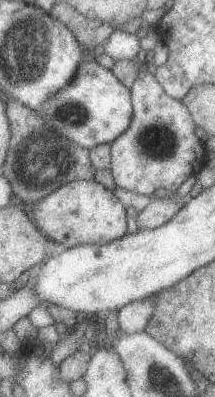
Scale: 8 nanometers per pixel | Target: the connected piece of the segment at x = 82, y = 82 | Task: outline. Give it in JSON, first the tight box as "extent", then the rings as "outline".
{"extent":[38,61,134,149],"outline":[[[98,61],[82,63],[74,83],[52,95],[38,109],[52,129],[86,149],[114,144],[133,127],[134,101],[132,88],[123,83],[113,70],[106,69]]]}

